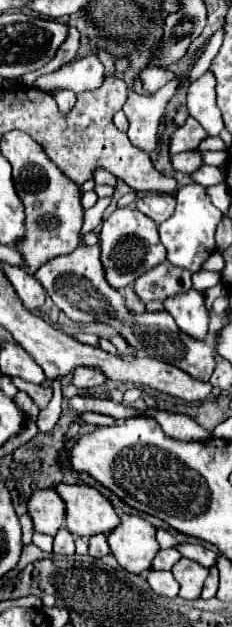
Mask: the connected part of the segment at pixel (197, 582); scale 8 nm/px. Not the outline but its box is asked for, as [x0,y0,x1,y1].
[173,559,209,599]

